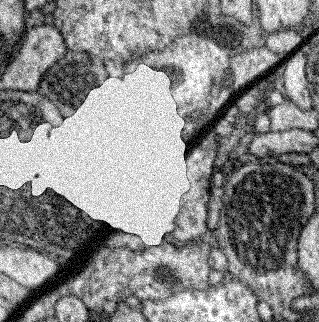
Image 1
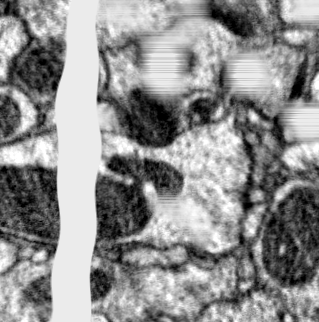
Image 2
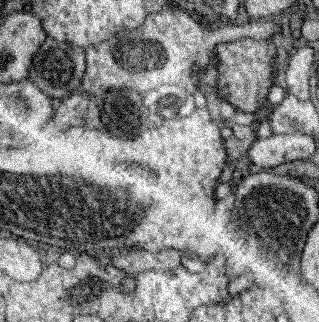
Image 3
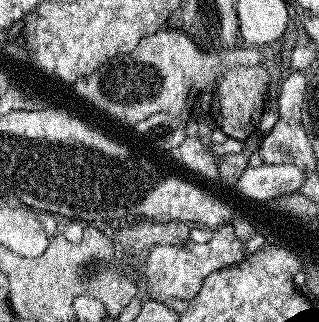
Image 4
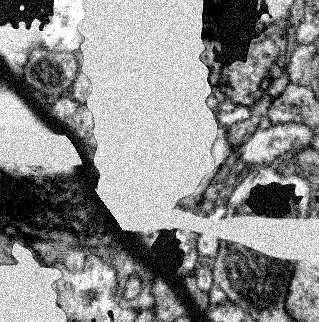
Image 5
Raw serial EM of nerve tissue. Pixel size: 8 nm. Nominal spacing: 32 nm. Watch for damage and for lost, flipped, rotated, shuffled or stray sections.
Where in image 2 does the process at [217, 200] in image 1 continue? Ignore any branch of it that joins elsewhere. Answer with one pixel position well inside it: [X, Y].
[254, 218]

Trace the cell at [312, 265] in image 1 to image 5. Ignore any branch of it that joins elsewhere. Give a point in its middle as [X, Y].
[318, 291]

